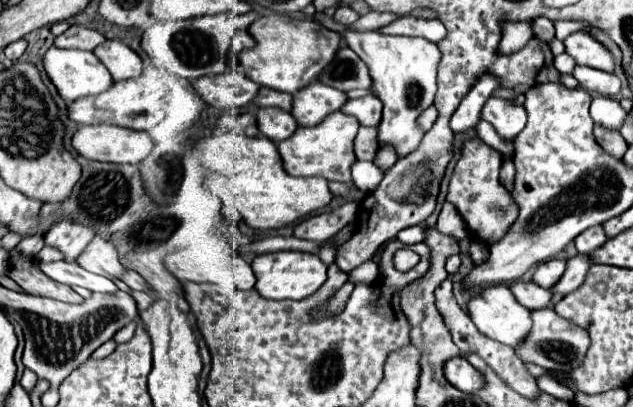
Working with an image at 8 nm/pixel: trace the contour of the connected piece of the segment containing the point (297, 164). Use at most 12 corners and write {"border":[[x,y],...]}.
{"border":[[340,110],[278,144],[290,176],[322,176],[364,192],[350,164],[358,120]]}

